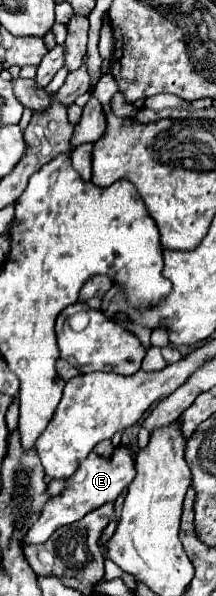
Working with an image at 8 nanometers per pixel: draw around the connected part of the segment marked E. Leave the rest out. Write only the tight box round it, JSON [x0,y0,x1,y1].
[23,444,137,544]

